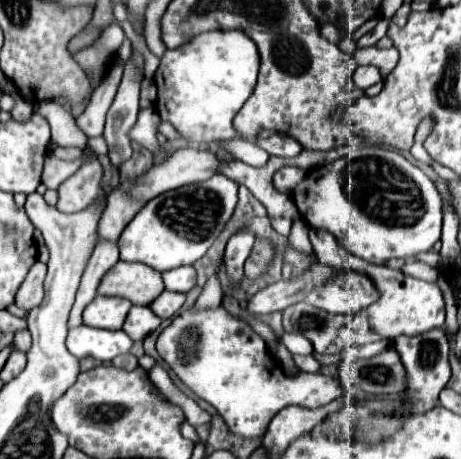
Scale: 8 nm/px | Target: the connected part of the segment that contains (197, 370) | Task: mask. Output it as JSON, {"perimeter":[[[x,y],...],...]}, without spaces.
{"perimeter":[[[223,307],[209,311],[183,311],[159,335],[157,351],[191,391],[219,411],[229,431],[239,439],[263,439],[269,421],[283,407],[299,405],[319,409],[347,393],[337,377],[321,373],[287,377],[281,365],[269,355],[263,337],[247,323],[229,315]]]}

